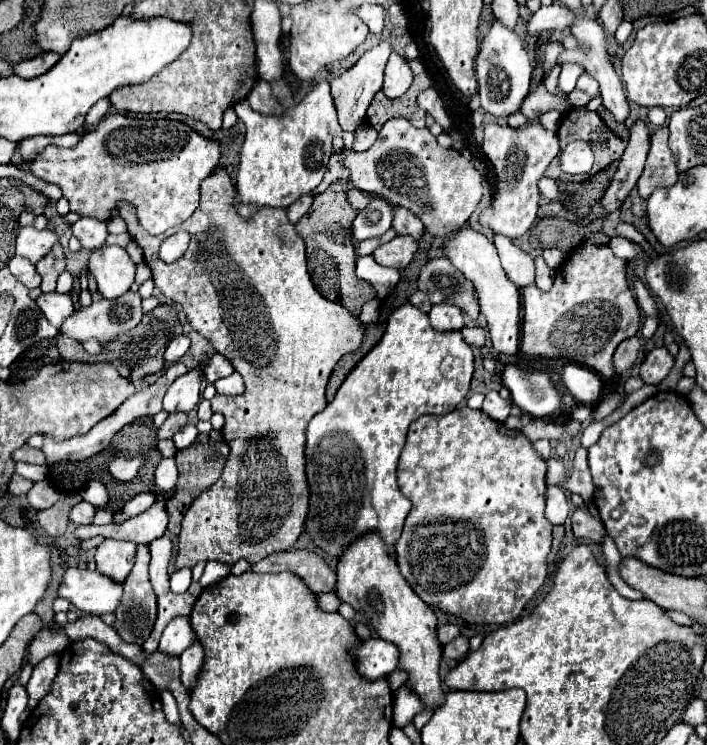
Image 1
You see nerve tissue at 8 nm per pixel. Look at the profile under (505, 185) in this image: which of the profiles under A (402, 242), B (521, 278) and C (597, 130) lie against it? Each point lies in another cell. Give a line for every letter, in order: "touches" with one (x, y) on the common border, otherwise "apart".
A: apart
B: touches (505, 236)
C: touches (558, 141)

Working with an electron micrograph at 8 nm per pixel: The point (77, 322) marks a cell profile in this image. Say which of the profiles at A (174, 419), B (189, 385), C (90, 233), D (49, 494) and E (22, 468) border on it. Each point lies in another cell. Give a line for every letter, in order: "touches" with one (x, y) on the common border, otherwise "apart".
A: apart
B: apart
C: apart
D: apart
E: apart

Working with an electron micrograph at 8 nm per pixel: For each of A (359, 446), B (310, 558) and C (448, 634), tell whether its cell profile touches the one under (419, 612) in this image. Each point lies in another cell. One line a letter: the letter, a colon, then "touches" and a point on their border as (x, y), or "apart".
A: touches (362, 534)
B: touches (336, 581)
C: touches (437, 637)

